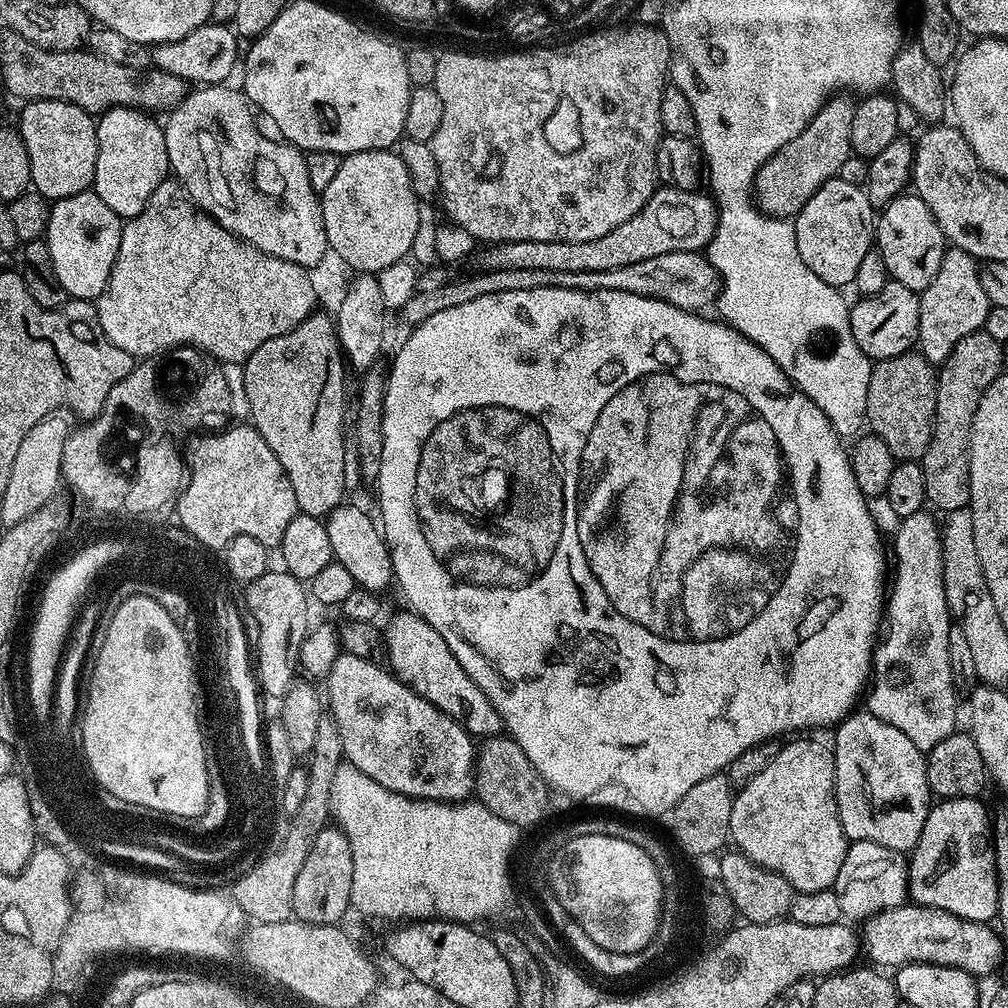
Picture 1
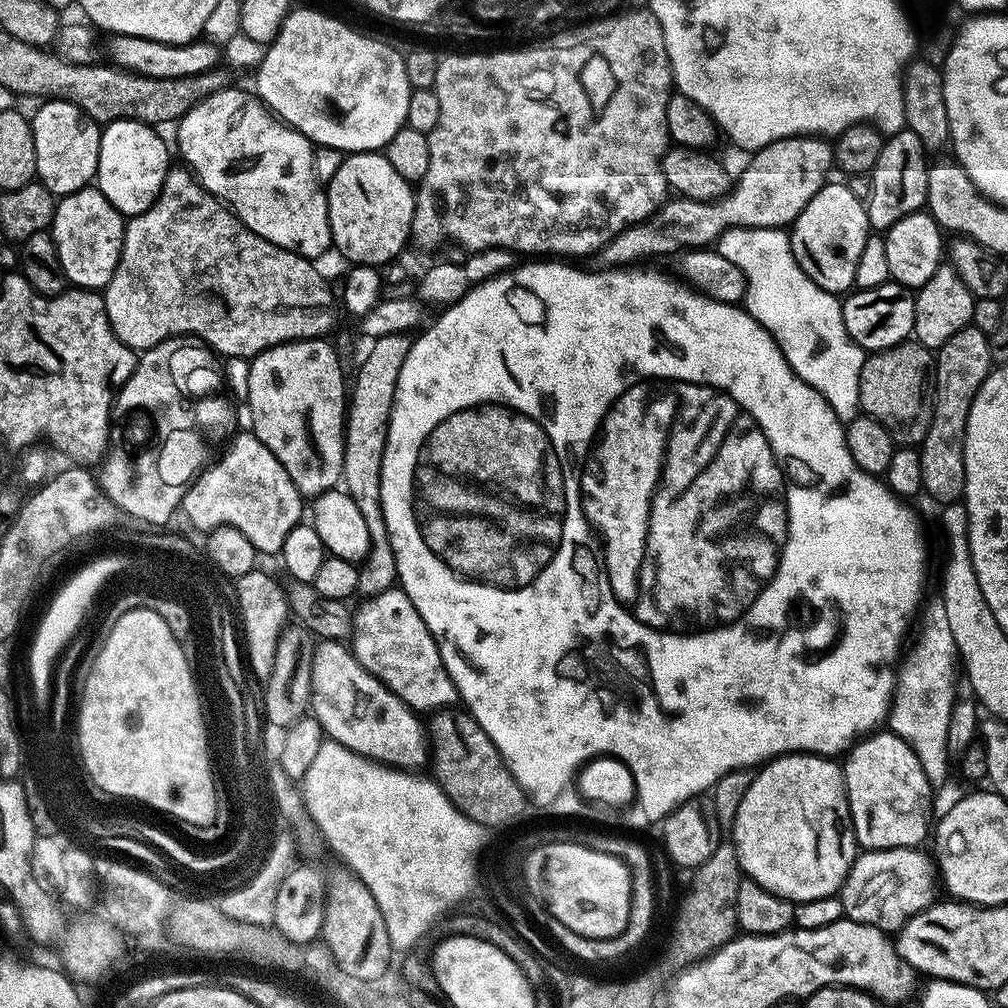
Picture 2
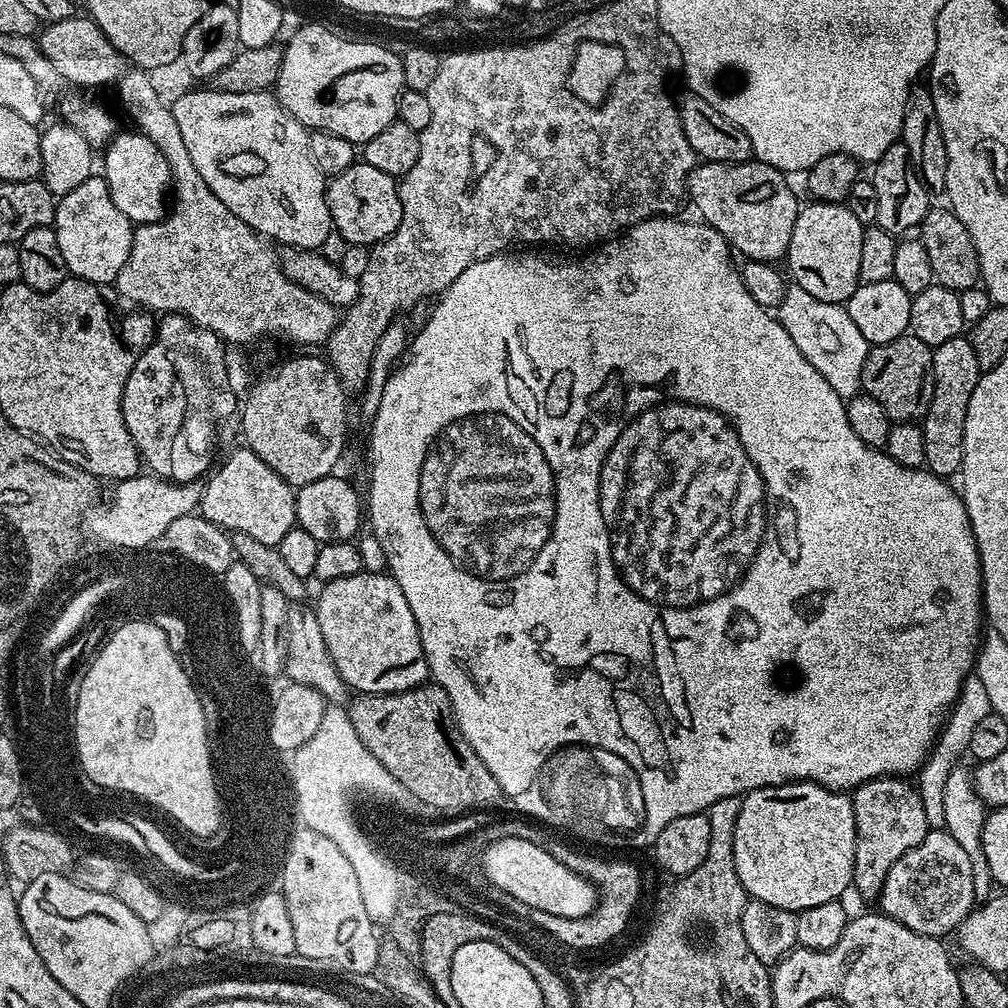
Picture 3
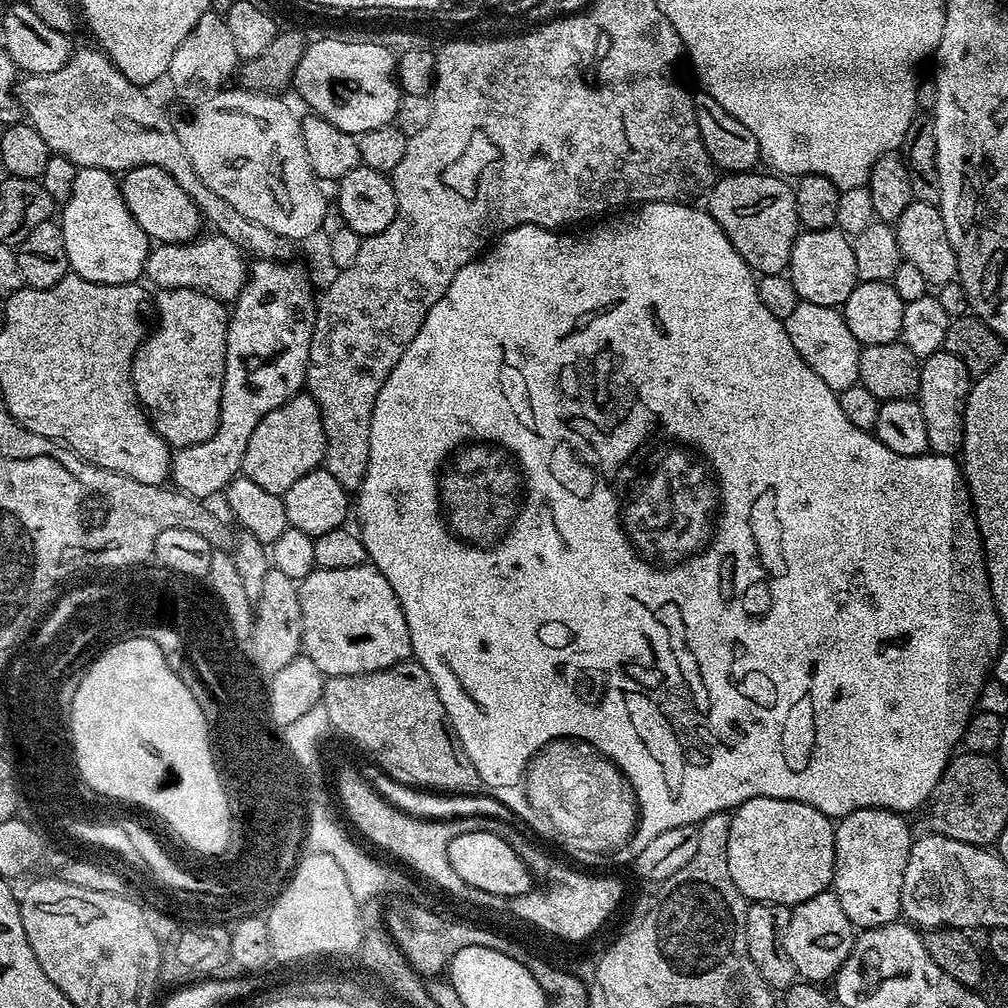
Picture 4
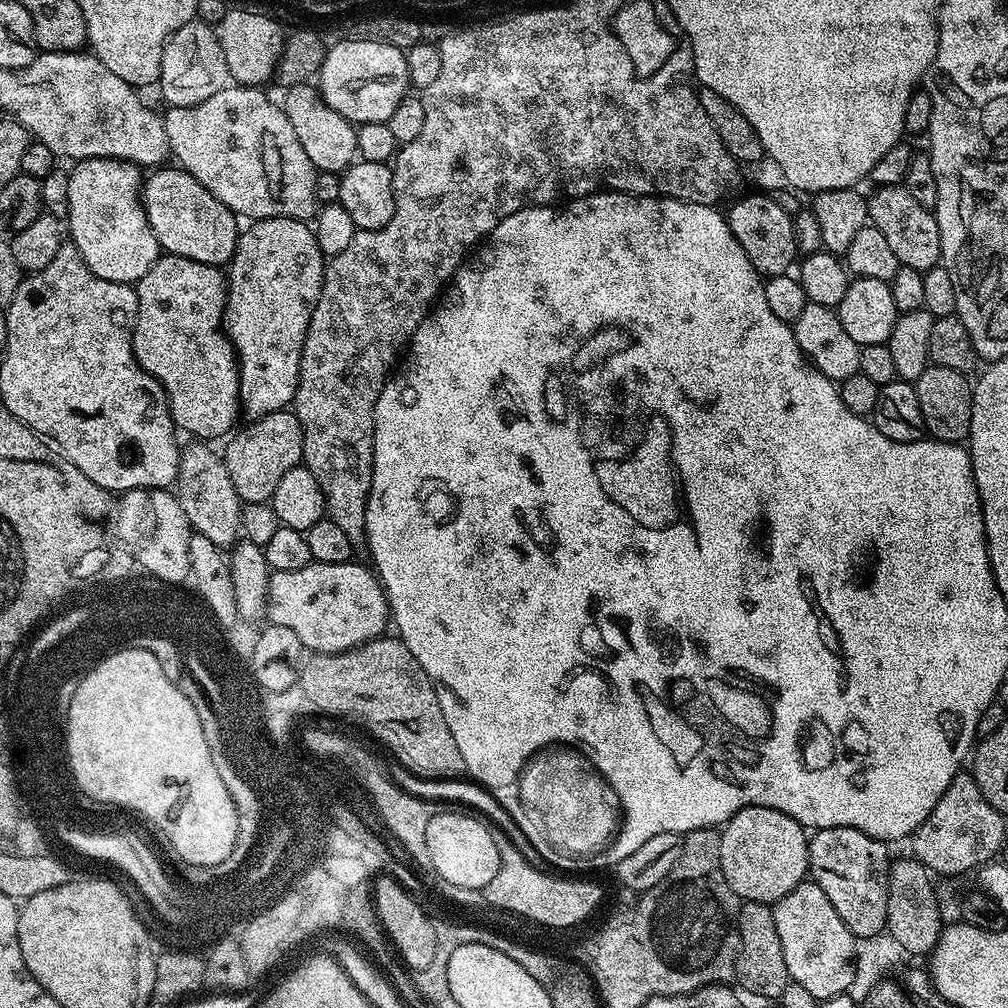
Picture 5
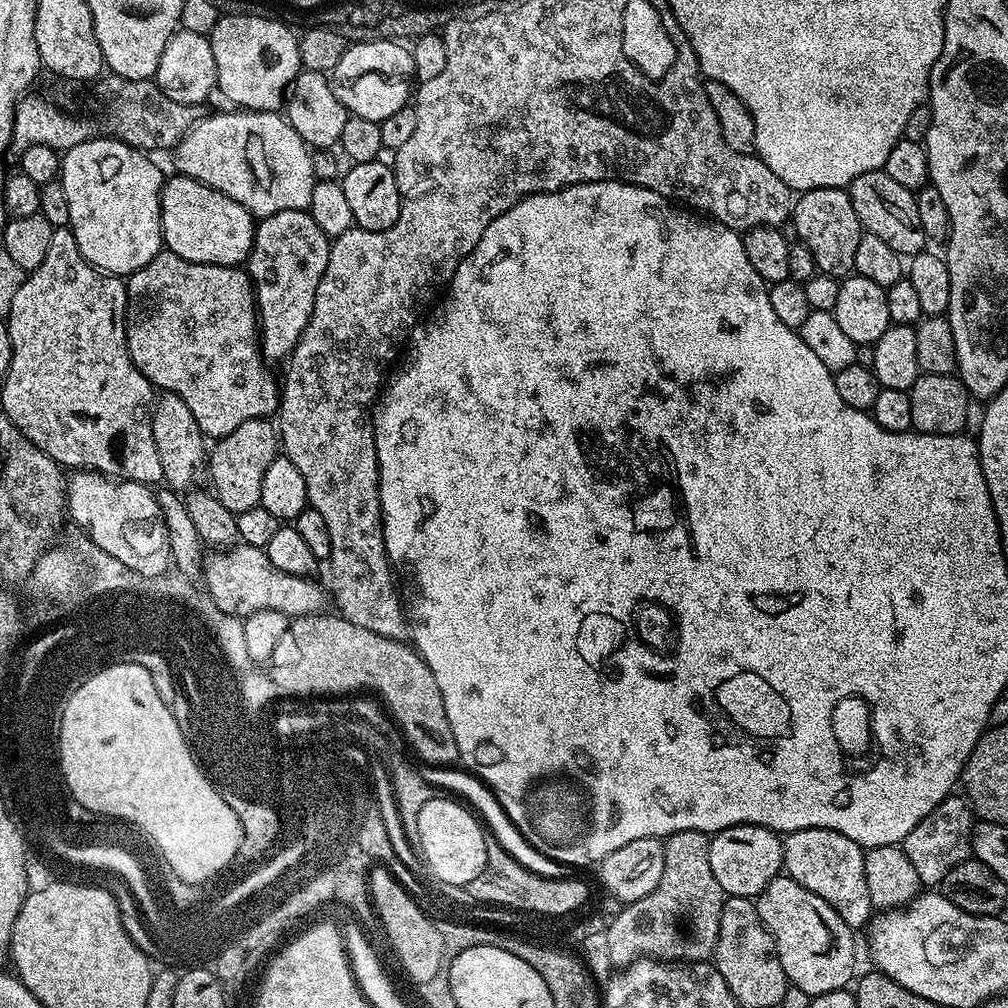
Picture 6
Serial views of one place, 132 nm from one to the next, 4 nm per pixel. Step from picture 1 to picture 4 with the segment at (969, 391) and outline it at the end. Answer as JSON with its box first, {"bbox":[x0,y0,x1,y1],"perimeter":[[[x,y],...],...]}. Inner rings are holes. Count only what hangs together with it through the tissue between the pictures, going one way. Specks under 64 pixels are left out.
{"bbox":[918,351,974,457],"perimeter":[[[946,351],[935,352],[923,357],[920,365],[920,390],[918,399],[922,419],[926,421],[928,447],[937,456],[955,457],[964,446],[964,411],[968,391],[974,383],[968,375],[965,364],[954,354]]]}

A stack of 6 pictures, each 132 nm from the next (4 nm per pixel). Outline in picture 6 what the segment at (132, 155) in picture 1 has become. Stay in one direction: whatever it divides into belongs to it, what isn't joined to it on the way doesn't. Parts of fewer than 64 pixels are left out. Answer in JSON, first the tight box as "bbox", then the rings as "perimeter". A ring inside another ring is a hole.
{"bbox":[160,174,257,268],"perimeter":[[[172,174],[165,179],[164,188],[160,192],[160,225],[164,235],[163,247],[178,254],[178,258],[186,258],[199,264],[217,264],[234,268],[243,265],[252,252],[257,221],[252,213],[246,210],[246,206],[234,202],[234,198],[189,176]]]}

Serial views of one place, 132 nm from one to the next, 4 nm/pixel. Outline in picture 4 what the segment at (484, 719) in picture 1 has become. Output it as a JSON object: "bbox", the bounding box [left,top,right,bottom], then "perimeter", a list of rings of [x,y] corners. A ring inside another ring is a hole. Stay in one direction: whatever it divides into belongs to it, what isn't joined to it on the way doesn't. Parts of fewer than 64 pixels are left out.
{"bbox":[299,562,412,677],"perimeter":[[[371,562],[362,566],[350,566],[350,570],[326,570],[317,568],[316,571],[299,581],[300,621],[302,622],[303,655],[318,666],[325,677],[353,676],[386,670],[390,666],[400,664],[412,656],[410,630],[406,626],[406,618],[390,582]]]}

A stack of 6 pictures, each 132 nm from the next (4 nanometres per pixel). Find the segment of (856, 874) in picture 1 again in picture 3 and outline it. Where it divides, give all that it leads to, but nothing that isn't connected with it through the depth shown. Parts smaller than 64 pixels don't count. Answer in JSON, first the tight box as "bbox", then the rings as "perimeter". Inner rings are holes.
{"bbox":[879,830,974,938],"perimeter":[[[945,830],[928,831],[921,844],[914,846],[914,850],[902,854],[902,858],[898,858],[898,862],[894,862],[894,866],[890,866],[890,872],[886,874],[886,880],[880,888],[879,904],[879,911],[883,915],[897,920],[902,926],[923,936],[944,938],[947,937],[947,932],[955,933],[974,908],[970,861],[966,858],[965,851]]]}

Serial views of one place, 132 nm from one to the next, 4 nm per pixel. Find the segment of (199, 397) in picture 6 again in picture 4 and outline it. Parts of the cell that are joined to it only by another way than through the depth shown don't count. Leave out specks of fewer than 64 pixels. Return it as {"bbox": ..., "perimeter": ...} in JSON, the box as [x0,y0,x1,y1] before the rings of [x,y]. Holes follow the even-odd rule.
{"bbox":[132,288,229,448],"perimeter":[[[161,288],[154,296],[154,324],[156,329],[151,329],[150,334],[145,335],[132,360],[132,385],[136,391],[136,399],[141,408],[148,414],[148,420],[154,426],[162,439],[170,446],[174,442],[182,442],[182,448],[186,448],[186,442],[194,444],[194,418],[174,418],[172,420],[172,402],[182,402],[184,406],[190,404],[190,400],[180,400],[178,392],[186,392],[186,386],[192,386],[192,382],[206,382],[214,384],[214,392],[222,392],[222,388],[216,388],[218,384],[224,384],[226,374],[226,334],[228,333],[229,309],[225,301],[211,296],[208,292],[199,292],[193,288]]]}

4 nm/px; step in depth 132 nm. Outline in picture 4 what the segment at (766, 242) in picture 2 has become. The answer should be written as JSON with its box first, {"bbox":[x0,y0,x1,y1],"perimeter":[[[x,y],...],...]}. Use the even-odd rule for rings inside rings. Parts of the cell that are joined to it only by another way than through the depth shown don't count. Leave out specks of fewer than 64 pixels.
{"bbox":[783,303,862,394],"perimeter":[[[800,303],[790,314],[790,318],[783,320],[786,334],[790,334],[790,342],[794,342],[794,350],[802,354],[802,358],[830,386],[830,390],[839,394],[850,386],[858,383],[858,358],[862,347],[860,341],[850,334],[850,326],[846,326],[843,311],[818,306],[817,304]]]}

